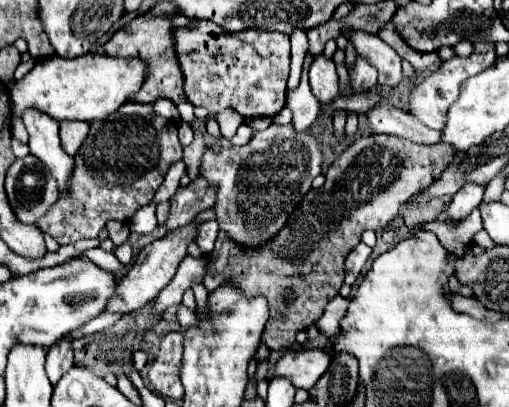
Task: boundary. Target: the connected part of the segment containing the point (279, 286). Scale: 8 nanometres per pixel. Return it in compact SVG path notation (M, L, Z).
M372 134L358 138L328 168L326 182L318 190L310 190L296 206L290 222L266 246L258 250L242 250L230 236L218 234L212 262L204 286L212 294L218 286L238 286L248 298L264 296L268 300L270 318L264 326L262 344L272 352L292 346L296 332L316 324L326 304L344 284L344 260L360 242L364 230L382 230L390 224L400 206L414 194L422 192L450 164L456 150L446 144L420 146L410 140Z

